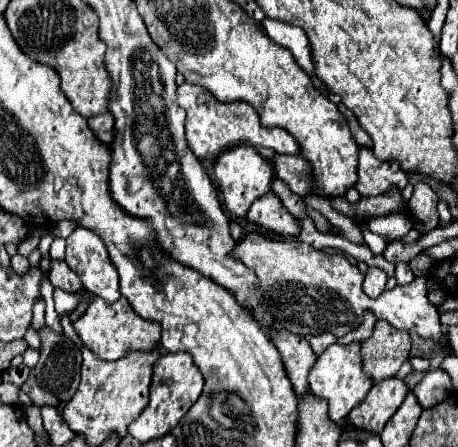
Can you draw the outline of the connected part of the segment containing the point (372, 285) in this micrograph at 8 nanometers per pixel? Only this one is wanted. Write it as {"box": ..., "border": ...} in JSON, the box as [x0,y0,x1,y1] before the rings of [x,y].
{"box":[364,267,388,299],"border":[[[368,267],[366,279],[364,279],[364,293],[366,293],[368,297],[376,299],[376,297],[384,291],[386,281],[388,281],[388,275],[386,275],[382,269],[378,269],[378,267]]]}

